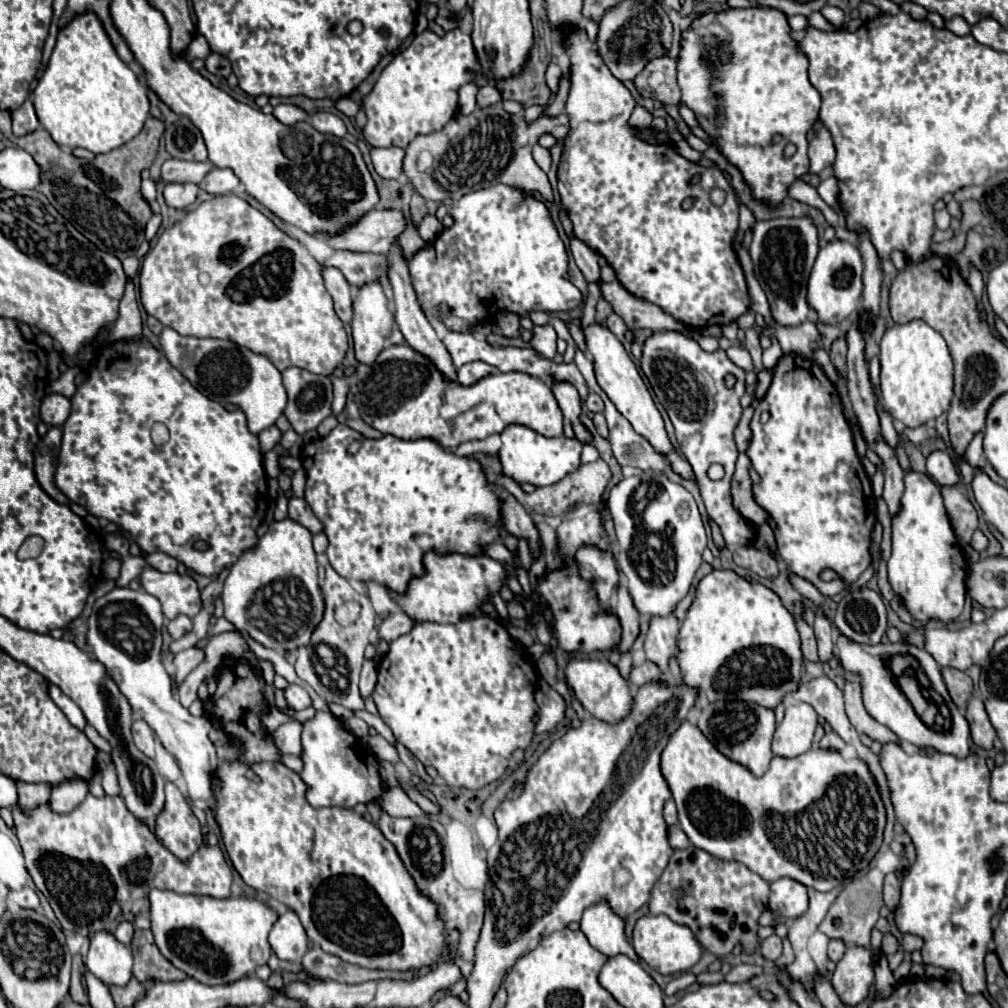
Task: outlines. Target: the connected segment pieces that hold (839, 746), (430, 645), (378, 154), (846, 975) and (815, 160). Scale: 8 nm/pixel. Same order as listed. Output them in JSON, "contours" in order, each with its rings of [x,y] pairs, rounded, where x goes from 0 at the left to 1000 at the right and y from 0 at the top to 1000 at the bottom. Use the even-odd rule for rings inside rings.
{"contours":[[[[820,724],[820,728],[818,728],[818,730],[816,730],[816,734],[813,736],[813,740],[814,740],[816,744],[824,744],[824,746],[834,746],[834,744],[838,742],[838,736],[836,736],[836,734],[832,734],[832,730],[828,730],[828,726]]],[[[465,611],[453,619],[412,619],[408,627],[390,635],[376,659],[370,694],[392,732],[422,760],[430,760],[449,782],[473,784],[501,768],[511,742],[525,740],[531,718],[531,675],[533,663],[527,651],[517,639],[505,633],[499,621],[483,611]]],[[[368,147],[368,159],[378,177],[396,177],[398,175],[398,161],[400,161],[400,147]]],[[[840,940],[836,952],[826,964],[824,976],[838,996],[852,996],[860,990],[862,978],[868,972],[866,966],[868,946],[860,940]]],[[[809,123],[809,137],[803,141],[803,159],[805,159],[805,171],[814,171],[816,167],[822,167],[828,159],[828,145],[822,129],[816,123]]]]}

